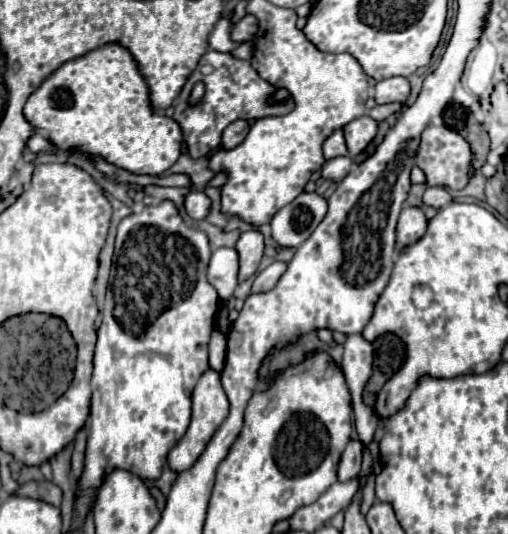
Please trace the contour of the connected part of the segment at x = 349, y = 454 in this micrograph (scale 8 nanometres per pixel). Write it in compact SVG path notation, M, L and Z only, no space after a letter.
M350 440L346 450L342 452L342 460L338 466L338 482L348 482L358 476L362 464L362 444L358 440Z

